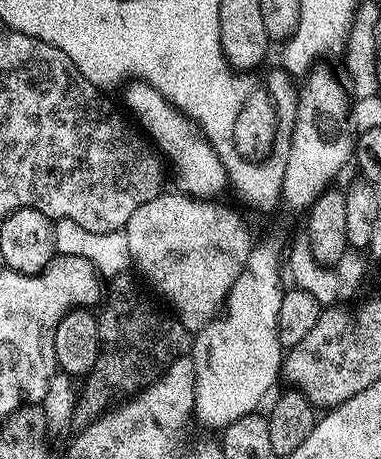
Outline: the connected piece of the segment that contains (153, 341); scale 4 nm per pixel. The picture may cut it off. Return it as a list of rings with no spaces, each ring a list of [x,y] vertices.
[[[133,265],[132,271],[134,279],[130,273],[123,273],[113,276],[105,284],[104,298],[96,315],[101,347],[95,365],[81,380],[82,385],[80,383],[72,418],[75,424],[87,425],[93,419],[99,419],[101,415],[106,414],[111,405],[125,400],[146,388],[148,384],[156,382],[170,367],[172,361],[183,358],[193,346],[192,333],[184,328],[183,323],[172,312],[174,299],[170,299],[170,294],[162,291],[162,287],[154,283],[153,277],[147,274],[142,266]]]

